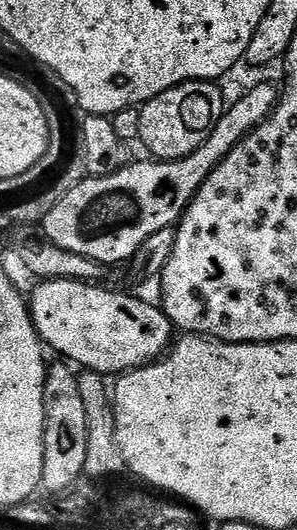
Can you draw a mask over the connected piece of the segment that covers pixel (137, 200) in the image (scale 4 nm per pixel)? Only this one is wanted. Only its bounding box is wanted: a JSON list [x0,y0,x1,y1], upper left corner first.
[41,86,281,267]

